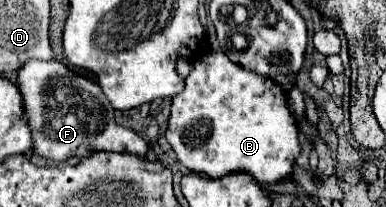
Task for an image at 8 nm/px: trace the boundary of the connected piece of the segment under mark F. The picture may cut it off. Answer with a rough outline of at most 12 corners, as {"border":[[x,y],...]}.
{"border":[[57,60],[17,70],[33,154],[147,154],[99,84]]}

